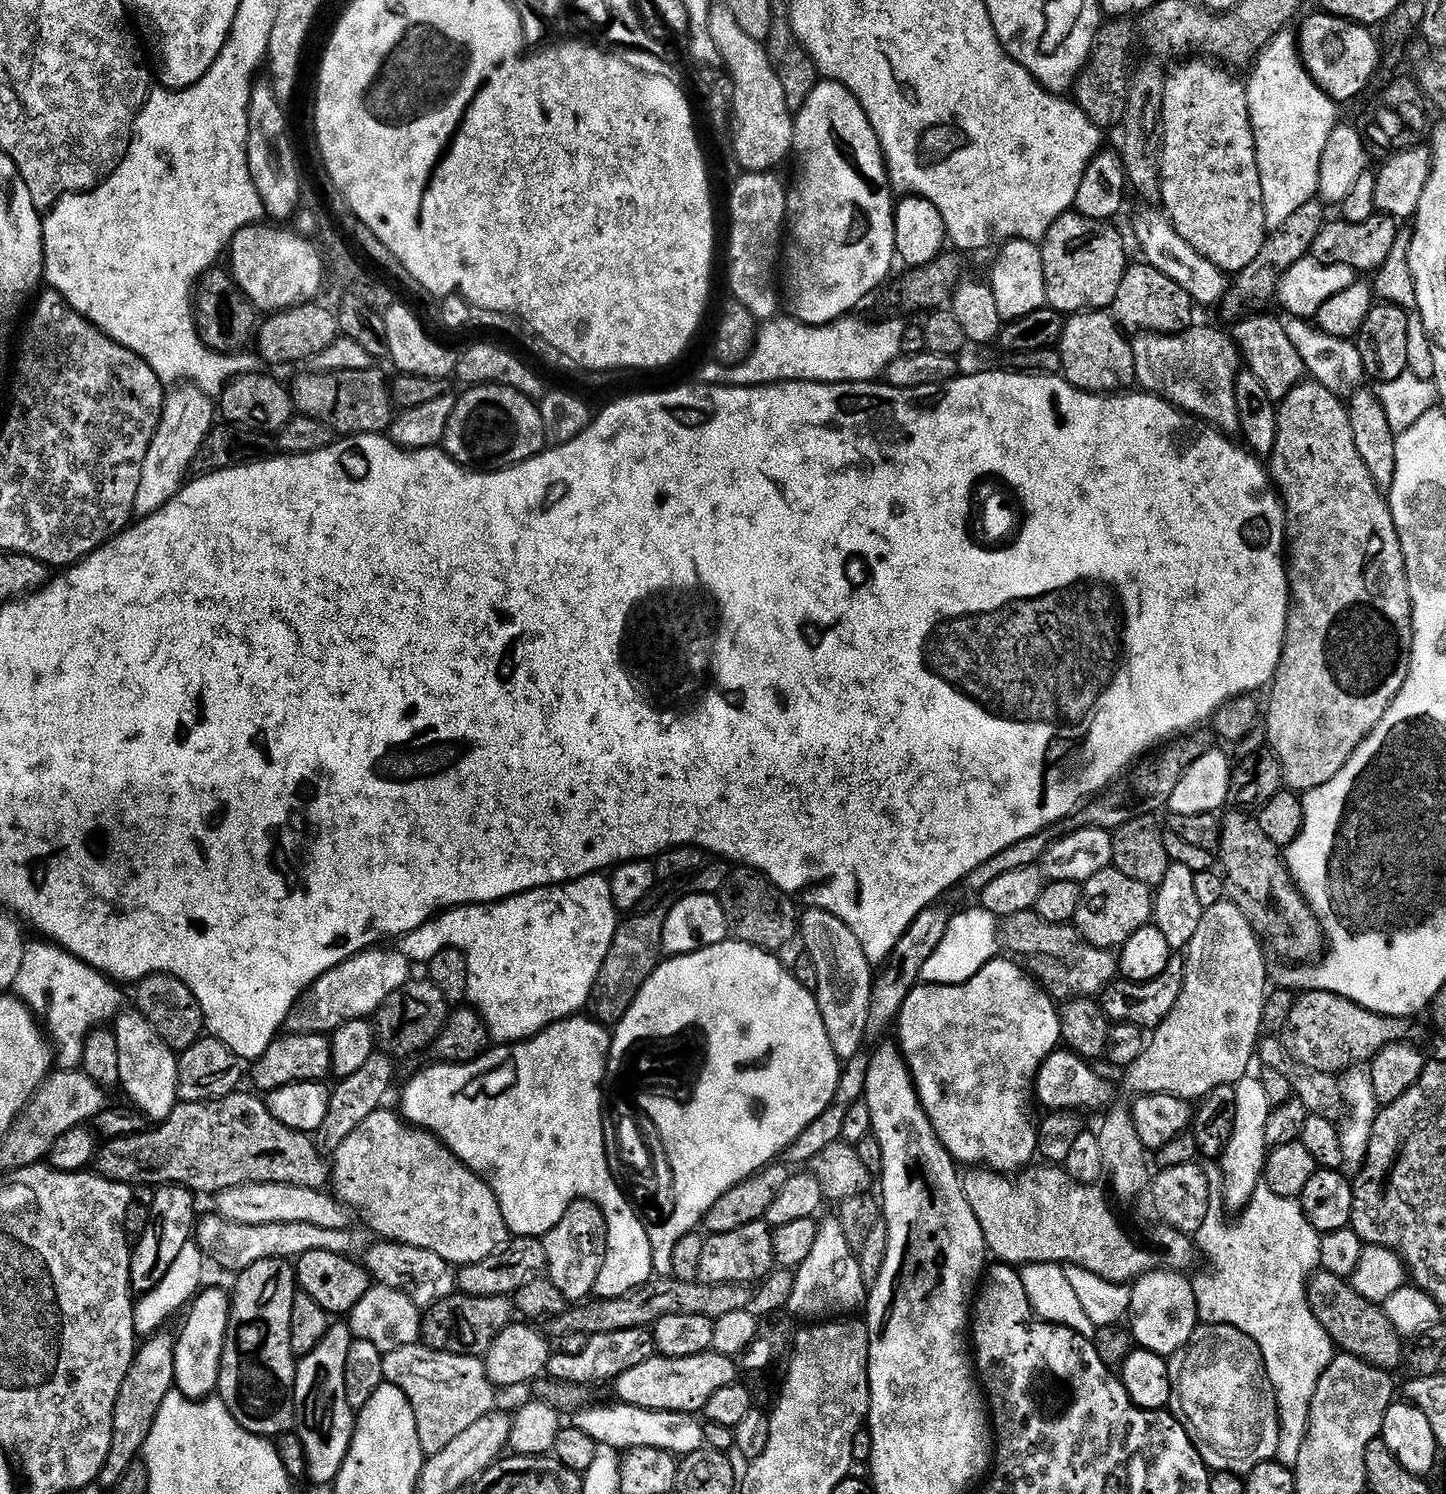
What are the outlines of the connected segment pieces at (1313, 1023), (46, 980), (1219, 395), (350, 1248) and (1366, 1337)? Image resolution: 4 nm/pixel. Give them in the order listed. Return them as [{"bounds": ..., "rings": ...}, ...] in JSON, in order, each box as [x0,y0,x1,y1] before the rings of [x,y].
[{"bounds":[1282,991,1420,1074],"rings":[[[1305,991],[1300,1001],[1291,1005],[1294,1014],[1286,1014],[1286,1025],[1282,1039],[1290,1054],[1300,1063],[1315,1070],[1343,1074],[1365,1062],[1371,1061],[1387,1044],[1419,1041],[1420,1032],[1412,1028],[1413,1021],[1402,1016],[1380,1016],[1376,1012],[1358,1006],[1353,1000],[1347,1000],[1333,992]]]},{"bounds":[14,942,125,1070],"rings":[[[39,942],[40,944],[29,943],[24,949],[22,958],[22,970],[18,970],[18,978],[14,985],[14,992],[19,999],[23,1000],[25,1006],[32,1011],[33,1016],[42,1021],[55,1051],[65,1069],[72,1070],[83,1061],[84,1044],[94,1029],[103,1020],[115,1021],[125,1007],[124,996],[119,992],[117,985],[113,983],[104,973],[91,968],[89,964],[82,963],[77,956],[70,954],[59,944],[51,942]]]},{"bounds":[1132,328,1242,434],"rings":[[[1195,328],[1179,334],[1137,335],[1132,340],[1136,384],[1151,395],[1171,400],[1181,412],[1197,421],[1211,424],[1225,434],[1239,433],[1236,378],[1242,371],[1241,351],[1227,331]]]},{"bounds":[194,1213,376,1274],"rings":[[[214,1213],[199,1219],[195,1227],[194,1240],[205,1255],[220,1260],[221,1266],[238,1274],[254,1262],[271,1259],[294,1260],[306,1255],[310,1250],[326,1250],[348,1259],[355,1259],[368,1268],[373,1264],[376,1245],[363,1242],[357,1229],[351,1227],[342,1231],[326,1230],[325,1227],[312,1226],[309,1223],[267,1224],[266,1226],[246,1226],[242,1223],[227,1221],[223,1216]]]},{"bounds":[1308,1271,1405,1370],"rings":[[[1317,1271],[1308,1282],[1308,1305],[1341,1353],[1357,1356],[1359,1360],[1385,1370],[1396,1370],[1399,1364],[1405,1363],[1405,1341],[1398,1330],[1394,1330],[1390,1318],[1386,1318],[1383,1307],[1362,1298],[1345,1277]]]}]

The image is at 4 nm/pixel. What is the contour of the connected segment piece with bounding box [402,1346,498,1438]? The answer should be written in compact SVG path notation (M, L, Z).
M425 1346L424 1356L422 1358L418 1356L416 1372L412 1372L412 1378L418 1380L418 1384L402 1394L410 1394L406 1402L414 1402L414 1406L418 1400L430 1400L432 1408L438 1408L442 1412L446 1410L442 1420L430 1420L430 1422L436 1422L432 1424L434 1428L450 1428L452 1437L458 1438L458 1434L474 1426L474 1422L497 1411L498 1389L488 1377L485 1361L480 1356L461 1354L456 1350L448 1351Z

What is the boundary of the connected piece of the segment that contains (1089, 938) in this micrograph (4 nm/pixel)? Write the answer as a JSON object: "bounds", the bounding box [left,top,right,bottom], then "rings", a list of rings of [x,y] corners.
{"bounds":[1074,866,1153,950],"rings":[[[1115,866],[1094,874],[1094,878],[1085,880],[1083,886],[1082,903],[1078,906],[1074,927],[1085,945],[1116,950],[1125,944],[1139,928],[1149,927],[1153,923],[1153,889],[1147,888],[1142,882],[1134,882],[1134,878],[1126,878],[1126,874],[1122,874]]]}

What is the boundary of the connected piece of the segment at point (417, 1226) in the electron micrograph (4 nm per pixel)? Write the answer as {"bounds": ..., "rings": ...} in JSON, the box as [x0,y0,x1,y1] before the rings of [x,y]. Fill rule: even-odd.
{"bounds":[330,1110,510,1266],"rings":[[[379,1110],[370,1114],[334,1149],[330,1160],[330,1188],[336,1199],[352,1209],[353,1213],[364,1212],[365,1222],[385,1241],[430,1250],[453,1266],[477,1264],[493,1259],[499,1253],[496,1251],[510,1240],[510,1233],[492,1187],[486,1183],[483,1176],[471,1172],[431,1132],[409,1124],[399,1111],[386,1111]]]}

